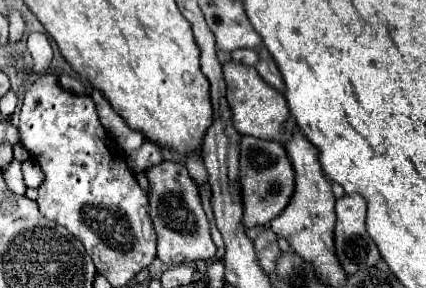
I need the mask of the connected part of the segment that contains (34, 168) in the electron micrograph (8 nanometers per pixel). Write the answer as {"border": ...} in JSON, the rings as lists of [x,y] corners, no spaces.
{"border":[[[31,158],[23,164],[23,176],[25,176],[27,188],[39,188],[41,182],[43,182],[43,172],[41,172],[39,164]]]}

